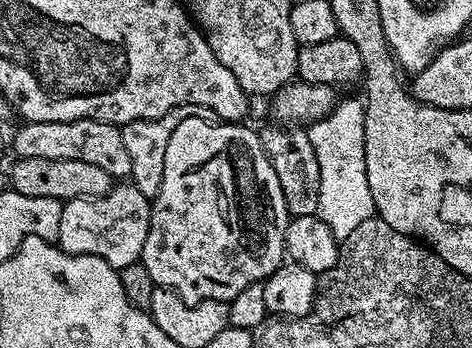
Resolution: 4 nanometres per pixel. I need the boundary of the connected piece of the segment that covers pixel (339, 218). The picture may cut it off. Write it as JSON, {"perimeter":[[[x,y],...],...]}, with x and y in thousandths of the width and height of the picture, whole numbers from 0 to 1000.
{"perimeter":[[[727,284],[699,328],[657,353],[653,385],[678,486],[678,572],[674,621],[703,658],[722,695],[739,672],[792,624],[794,589],[773,491],[771,290]]]}

